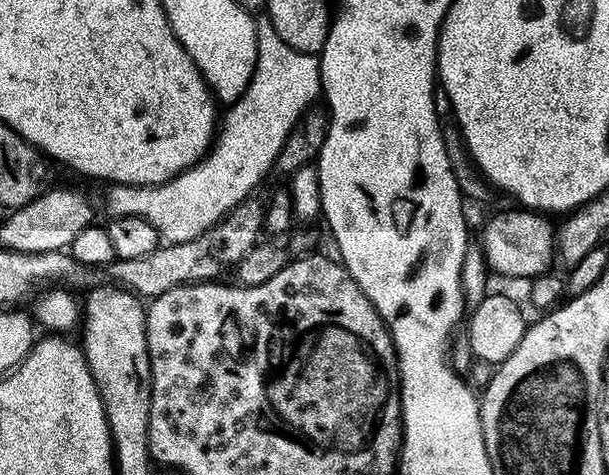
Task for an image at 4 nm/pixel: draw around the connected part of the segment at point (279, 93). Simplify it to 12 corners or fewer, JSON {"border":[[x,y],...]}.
{"border":[[256,28],[248,88],[195,166],[155,186],[117,184],[113,217],[163,243],[208,233],[264,182],[322,67]]}

